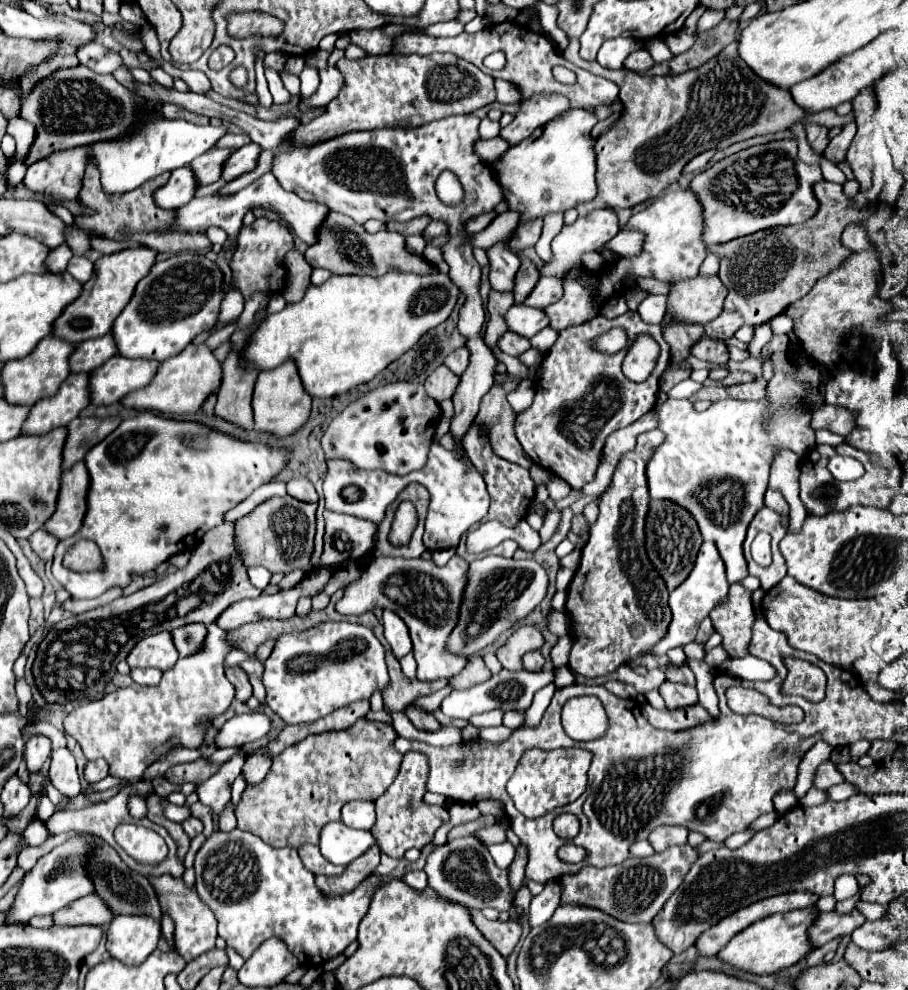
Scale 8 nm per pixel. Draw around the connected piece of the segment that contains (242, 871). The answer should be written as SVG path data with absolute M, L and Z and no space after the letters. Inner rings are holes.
M239 828L231 832L215 830L211 836L207 836L203 846L195 854L195 876L195 890L199 898L215 912L215 918L219 922L219 936L225 938L229 948L233 948L247 960L265 940L275 936L287 944L287 948L305 968L319 966L339 956L349 944L357 942L357 928L359 920L363 918L363 912L367 910L371 886L381 880L391 880L391 876L381 878L371 874L371 882L363 882L351 894L343 894L333 900L323 898L323 894L315 888L315 876L305 870L295 848L275 848L259 840L259 836Z

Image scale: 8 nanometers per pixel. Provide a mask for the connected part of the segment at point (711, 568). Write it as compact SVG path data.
M703 542L697 562L695 562L695 568L691 570L687 580L669 594L669 608L673 612L673 620L667 628L665 638L659 640L647 652L643 652L643 656L663 656L669 648L687 646L689 642L693 642L695 634L697 634L697 626L709 616L709 612L715 608L717 600L723 598L727 594L727 590L729 590L729 582L723 572L723 560L719 556L719 550L715 548L715 542Z

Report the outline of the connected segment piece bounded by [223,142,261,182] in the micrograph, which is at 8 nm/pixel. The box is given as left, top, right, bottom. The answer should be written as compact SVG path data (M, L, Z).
M253 142L233 150L229 154L229 158L223 162L223 178L225 178L225 182L231 182L237 176L241 176L243 172L249 172L251 168L255 168L259 152L261 152L261 148L257 144L253 144Z

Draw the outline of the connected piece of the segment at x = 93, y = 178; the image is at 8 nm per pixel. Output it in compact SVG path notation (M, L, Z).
M89 164L85 178L83 178L83 190L81 190L79 202L87 204L93 210L93 214L75 218L75 224L79 228L91 228L91 230L95 230L95 232L99 232L99 234L103 234L105 238L111 238L111 240L137 240L137 242L141 242L143 246L149 246L155 252L177 254L186 250L207 250L211 246L211 242L205 234L165 234L165 236L157 234L157 228L171 224L173 214L175 214L173 210L161 210L161 208L155 208L155 204L153 204L153 190L163 186L169 180L169 176L171 176L169 172L163 172L161 176L147 180L145 184L141 184L139 188L135 188L127 194L111 196L111 194L105 194L101 190L99 170L95 168L95 164Z

